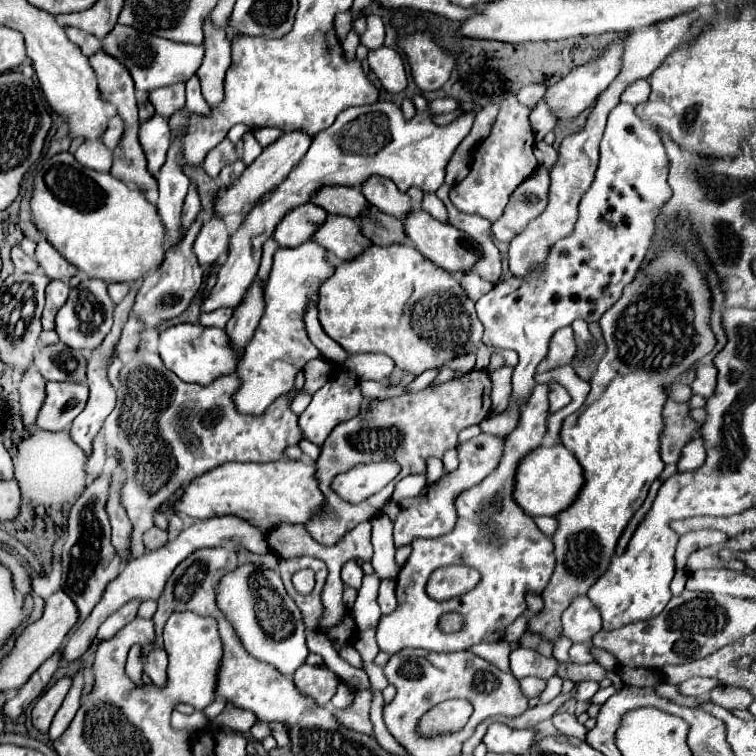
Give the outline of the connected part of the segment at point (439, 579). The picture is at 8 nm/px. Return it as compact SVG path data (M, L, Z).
M450 566L435 570L426 585L427 594L444 601L469 592L479 582L479 572L467 566Z

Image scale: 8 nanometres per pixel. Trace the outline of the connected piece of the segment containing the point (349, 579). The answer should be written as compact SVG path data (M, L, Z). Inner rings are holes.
M353 560L347 562L347 564L343 566L343 570L341 570L341 580L343 580L347 586L359 590L359 588L361 588L361 580L363 580L363 570L361 570L361 566L359 566L357 562L353 562Z

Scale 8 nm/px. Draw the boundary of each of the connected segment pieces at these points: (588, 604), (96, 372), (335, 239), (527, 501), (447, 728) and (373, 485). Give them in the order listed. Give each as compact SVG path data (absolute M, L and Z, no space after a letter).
M575 596L569 608L563 612L561 622L565 636L573 642L581 642L579 638L587 638L587 642L591 642L591 636L601 630L599 610L587 596Z
M133 284L133 288L131 288L131 292L115 306L115 324L113 324L113 328L111 328L111 332L109 332L109 336L105 336L105 340L103 340L103 344L93 352L93 356L91 356L91 360L89 360L89 366L87 366L87 382L89 382L89 400L87 400L87 406L85 406L85 410L73 420L73 426L71 426L71 438L89 454L91 452L91 442L93 442L93 438L97 436L97 432L101 430L101 426L103 426L103 420L105 420L105 416L113 410L113 406L115 406L115 388L109 384L109 380L107 380L107 358L111 356L111 352L113 352L113 346L117 344L117 340L119 340L119 334L121 334L121 328L123 328L123 324L125 324L125 320L129 318L129 310L131 310L131 304L135 302L135 292L137 292L137 284Z
M335 214L327 216L327 220L313 234L313 240L319 242L325 250L333 252L341 262L357 258L371 246L371 240L363 236L355 220Z
M541 446L533 450L517 468L515 500L529 516L557 516L567 510L585 484L583 468L565 446Z
M464 699L445 700L421 716L421 720L417 722L417 734L429 738L437 734L457 732L467 724L472 713L472 705Z
M393 458L369 464L357 464L345 474L337 475L331 487L345 501L359 503L383 490L397 474L399 464Z

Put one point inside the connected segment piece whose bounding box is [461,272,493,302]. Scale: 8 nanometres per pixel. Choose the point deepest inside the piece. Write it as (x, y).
(472, 284)

